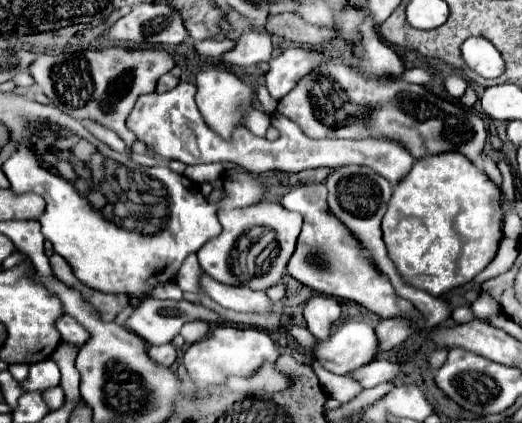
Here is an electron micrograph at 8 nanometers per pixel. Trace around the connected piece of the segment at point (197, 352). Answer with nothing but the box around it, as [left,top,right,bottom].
[184,324,278,384]

